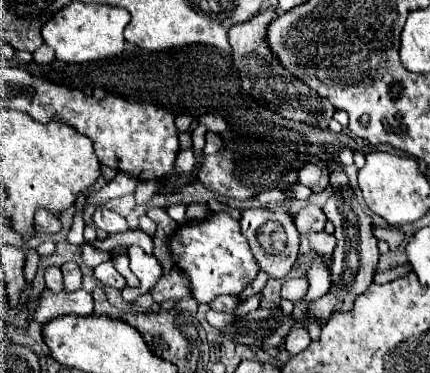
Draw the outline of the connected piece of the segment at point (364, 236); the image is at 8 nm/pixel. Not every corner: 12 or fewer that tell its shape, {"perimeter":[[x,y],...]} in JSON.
{"perimeter":[[330,181],[324,213],[338,241],[334,283],[310,303],[322,325],[370,287],[372,217],[348,181]]}

